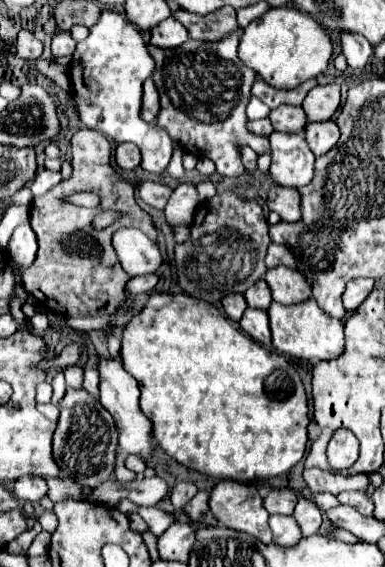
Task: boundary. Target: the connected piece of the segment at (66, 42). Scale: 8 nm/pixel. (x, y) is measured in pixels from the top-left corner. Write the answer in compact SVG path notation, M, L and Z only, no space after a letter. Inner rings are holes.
M57 33L53 37L53 43L51 43L51 51L55 57L61 57L61 55L71 55L75 51L77 43L73 41L71 33Z

